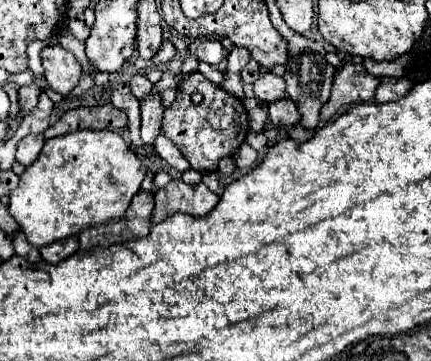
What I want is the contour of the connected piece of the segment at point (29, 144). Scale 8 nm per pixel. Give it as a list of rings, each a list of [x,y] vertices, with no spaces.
[[[29,134],[25,136],[19,144],[17,144],[17,162],[21,162],[23,166],[29,166],[37,160],[41,148],[45,144],[43,134]]]

